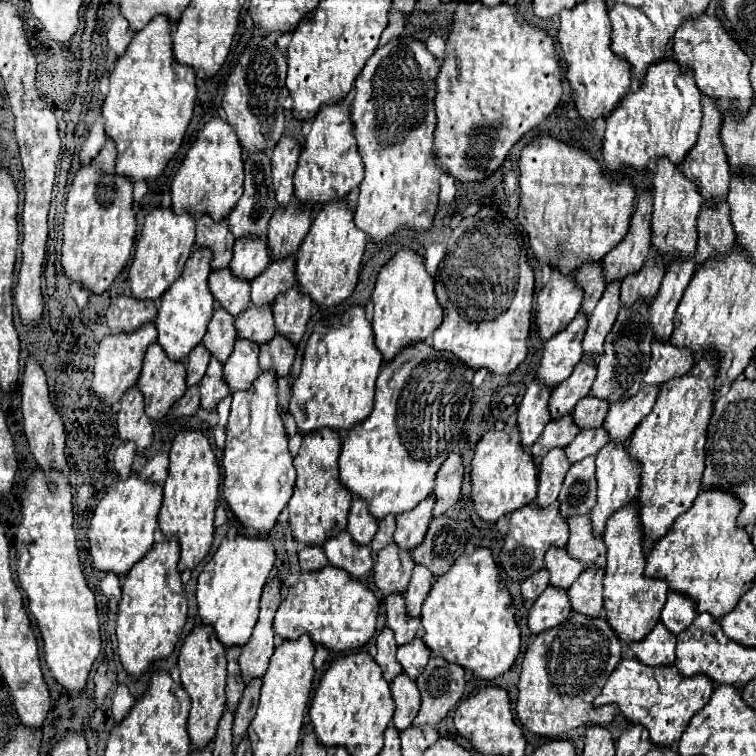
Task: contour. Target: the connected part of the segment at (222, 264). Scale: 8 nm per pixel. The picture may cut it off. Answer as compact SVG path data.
M201 215L197 219L197 237L195 245L197 247L207 247L213 251L211 257L211 269L225 269L229 267L229 261L233 257L233 235L229 231L227 221L215 223L207 215Z

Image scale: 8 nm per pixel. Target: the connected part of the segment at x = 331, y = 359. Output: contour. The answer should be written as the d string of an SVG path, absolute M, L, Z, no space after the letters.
M353 305L345 309L341 315L325 319L323 327L315 327L315 333L309 337L305 355L303 355L303 367L299 377L295 379L291 387L291 401L287 407L287 413L293 415L297 433L307 435L311 431L319 429L333 429L333 431L349 431L355 425L361 423L363 417L371 415L373 409L373 395L375 395L375 381L381 371L383 357L373 341L373 329L371 323L365 319L365 309L359 305Z

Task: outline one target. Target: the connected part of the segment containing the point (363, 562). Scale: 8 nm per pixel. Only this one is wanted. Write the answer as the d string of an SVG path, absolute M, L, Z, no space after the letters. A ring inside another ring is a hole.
M347 531L329 539L323 545L323 551L325 551L325 555L333 567L347 571L349 577L355 581L361 581L373 569L371 549L359 547Z

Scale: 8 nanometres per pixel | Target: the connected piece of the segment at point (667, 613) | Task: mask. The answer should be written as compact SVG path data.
M671 591L669 597L667 597L667 603L663 607L663 613L661 613L663 625L673 635L679 635L681 631L685 631L693 623L695 617L697 617L697 613L695 613L695 607L693 607L691 599Z

